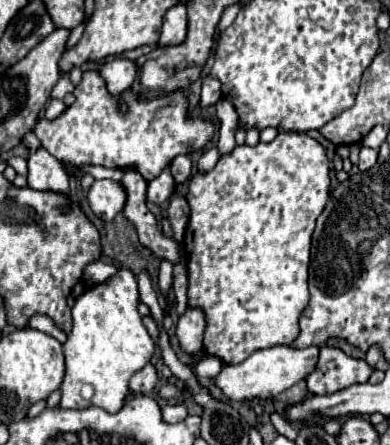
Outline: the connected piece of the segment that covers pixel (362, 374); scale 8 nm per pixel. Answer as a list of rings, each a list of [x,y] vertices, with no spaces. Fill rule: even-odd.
[[[323,345],[319,349],[319,361],[315,371],[307,375],[307,389],[315,395],[335,393],[355,383],[367,383],[373,369],[365,363],[365,359],[347,357],[341,349]]]

